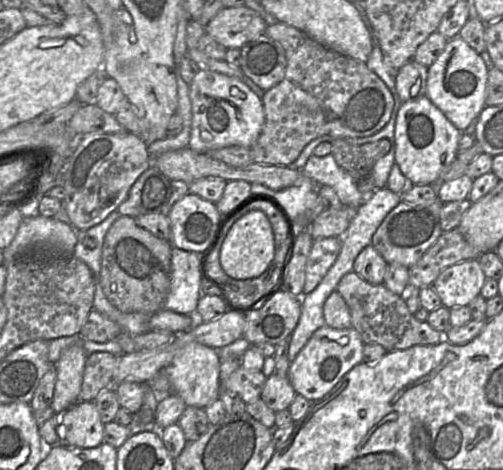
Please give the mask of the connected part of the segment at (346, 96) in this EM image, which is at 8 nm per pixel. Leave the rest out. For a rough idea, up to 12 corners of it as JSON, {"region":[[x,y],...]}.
{"region":[[281,22],[284,79],[261,98],[253,162],[367,137],[393,95],[365,62]]}

